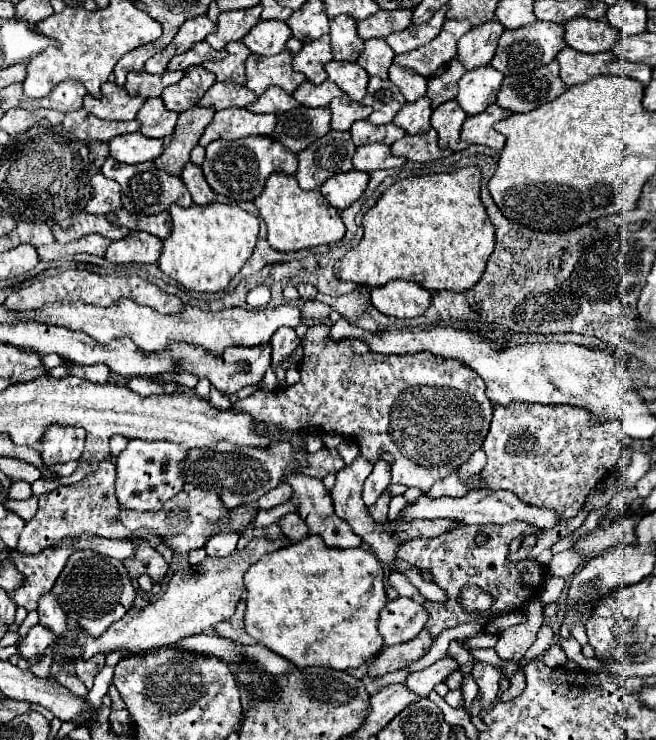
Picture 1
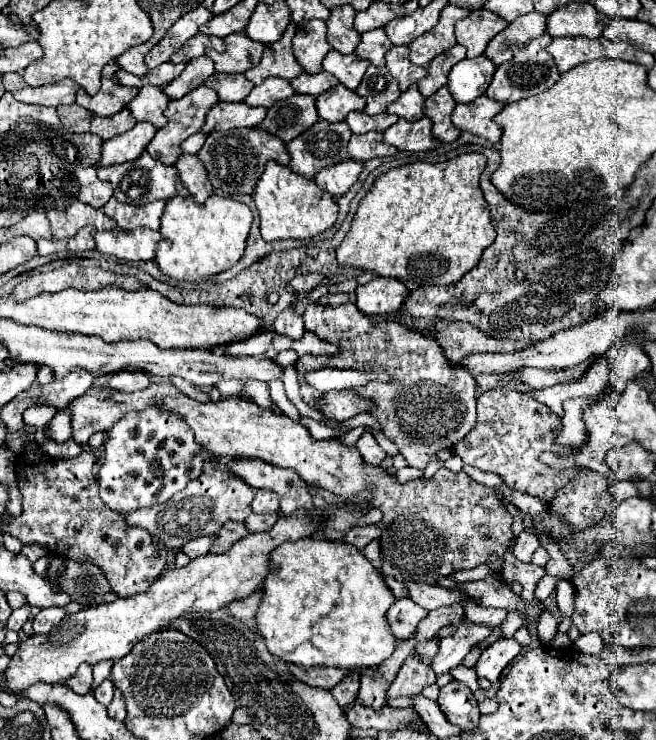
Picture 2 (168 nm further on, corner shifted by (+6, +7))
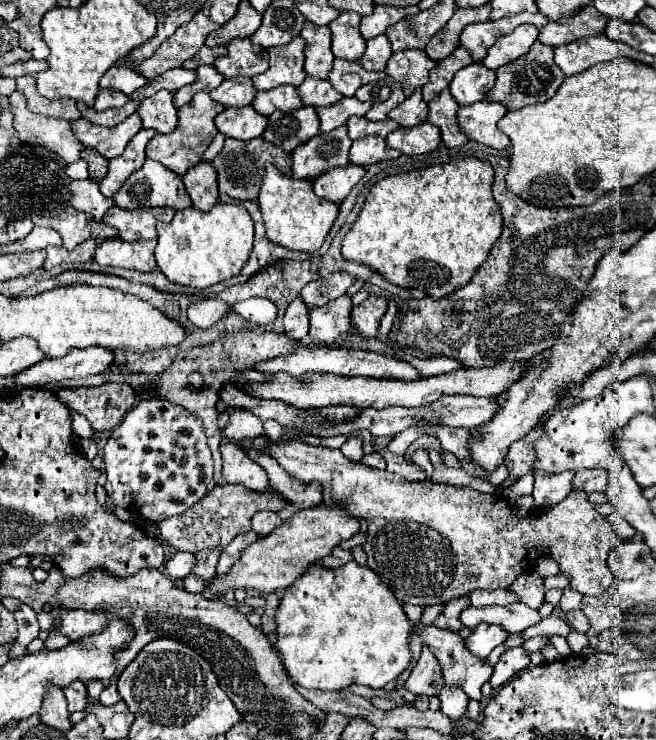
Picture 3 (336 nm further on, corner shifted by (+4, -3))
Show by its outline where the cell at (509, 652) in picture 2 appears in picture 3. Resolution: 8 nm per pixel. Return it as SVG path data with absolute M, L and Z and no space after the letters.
M507 648L499 662L493 666L493 674L489 678L489 684L493 688L503 686L511 676L515 676L517 672L521 672L525 666L529 666L529 652L525 652L523 648Z

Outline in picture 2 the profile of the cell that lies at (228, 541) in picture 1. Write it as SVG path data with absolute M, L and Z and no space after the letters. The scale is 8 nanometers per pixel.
M209 536L197 538L197 540L189 540L187 544L181 546L181 552L185 552L185 554L193 560L193 558L197 558L197 556L207 554L209 548L211 548L211 544L213 544L213 538L209 538Z

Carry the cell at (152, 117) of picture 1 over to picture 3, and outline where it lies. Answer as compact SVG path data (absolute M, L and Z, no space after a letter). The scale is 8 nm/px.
M159 90L157 94L145 98L137 108L143 128L153 128L161 134L169 134L177 126L177 110L173 106L173 94L169 90Z

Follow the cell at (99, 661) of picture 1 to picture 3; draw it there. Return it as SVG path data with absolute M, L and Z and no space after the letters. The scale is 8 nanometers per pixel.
M73 682L65 692L65 698L69 702L69 712L85 710L87 706L87 686L83 682Z

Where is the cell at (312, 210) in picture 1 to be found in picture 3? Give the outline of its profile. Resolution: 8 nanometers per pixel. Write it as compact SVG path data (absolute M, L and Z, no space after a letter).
M265 166L265 172L267 174L263 178L257 202L263 214L267 238L291 250L301 250L301 252L319 250L337 218L339 206L327 200L319 200L309 180L297 180L293 176L285 176L275 166Z

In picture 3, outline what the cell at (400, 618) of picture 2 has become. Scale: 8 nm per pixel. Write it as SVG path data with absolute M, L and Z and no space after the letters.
M413 624L411 626L411 638L419 636L423 646L427 646L439 660L441 668L443 668L443 684L451 686L451 688L461 688L471 700L481 700L481 686L489 680L493 666L487 666L481 658L475 658L473 654L467 654L467 650L463 650L463 640L449 630L439 630L433 624Z

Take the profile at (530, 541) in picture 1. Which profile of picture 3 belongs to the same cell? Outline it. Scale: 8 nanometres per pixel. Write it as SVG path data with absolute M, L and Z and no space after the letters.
M263 436L243 440L241 448L247 446L253 446L259 452L275 458L285 472L301 480L305 486L311 482L319 482L325 506L339 506L347 514L367 520L369 536L363 546L367 552L367 566L389 586L389 590L401 604L409 602L425 608L431 604L445 604L451 598L461 598L475 588L509 588L513 580L521 572L529 570L533 560L541 554L549 554L551 558L555 558L560 571L569 576L569 586L582 595L599 595L607 590L613 580L613 574L607 566L607 554L611 548L623 544L623 540L619 540L611 520L597 512L597 504L589 502L587 492L583 490L573 490L563 502L535 512L535 516L529 514L527 518L517 518L509 502L505 502L501 494L483 494L469 486L437 484L429 478L423 482L409 482L387 470L375 470L363 466L361 462L353 462L341 450L321 446L315 448L301 440L273 442L271 438Z

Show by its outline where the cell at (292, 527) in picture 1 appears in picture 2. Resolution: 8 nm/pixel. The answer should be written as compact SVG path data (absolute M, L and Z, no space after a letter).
M249 514L243 524L247 528L247 532L255 534L255 532L265 532L267 528L271 528L275 522L277 522L277 514L265 514L265 516L259 516L259 514Z

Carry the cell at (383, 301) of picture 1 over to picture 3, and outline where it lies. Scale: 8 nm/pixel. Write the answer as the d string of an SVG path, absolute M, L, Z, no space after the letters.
M371 294L363 304L353 306L351 320L359 334L363 334L365 338L375 338L385 312L387 312L387 298Z

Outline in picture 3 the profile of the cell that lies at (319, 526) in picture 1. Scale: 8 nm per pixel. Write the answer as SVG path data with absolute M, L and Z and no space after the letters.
M223 440L221 456L223 456L223 480L225 482L241 484L255 492L273 492L267 472L253 458L249 458L241 448Z

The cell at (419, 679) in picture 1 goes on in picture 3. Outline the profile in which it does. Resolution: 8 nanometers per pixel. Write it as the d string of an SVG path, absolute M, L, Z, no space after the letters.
M483 622L475 630L471 630L471 634L465 638L465 648L467 648L467 652L471 652L477 658L487 658L489 652L495 646L503 644L503 640L507 636L509 634L503 628L499 628L495 624L485 624Z

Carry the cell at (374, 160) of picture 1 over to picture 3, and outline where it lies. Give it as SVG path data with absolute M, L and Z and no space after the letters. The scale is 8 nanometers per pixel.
M369 136L369 138L361 138L361 140L353 142L349 158L353 164L369 166L369 164L377 164L383 160L397 160L399 152L389 148L383 138Z

